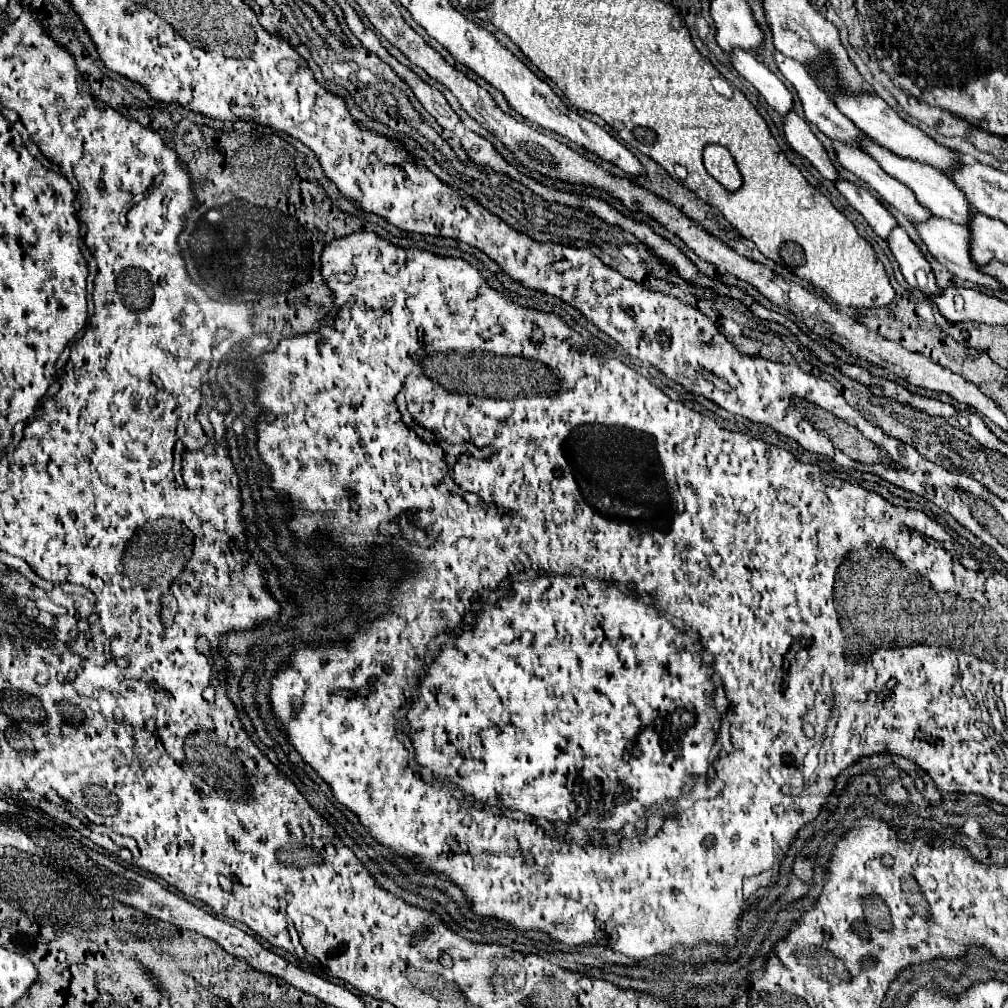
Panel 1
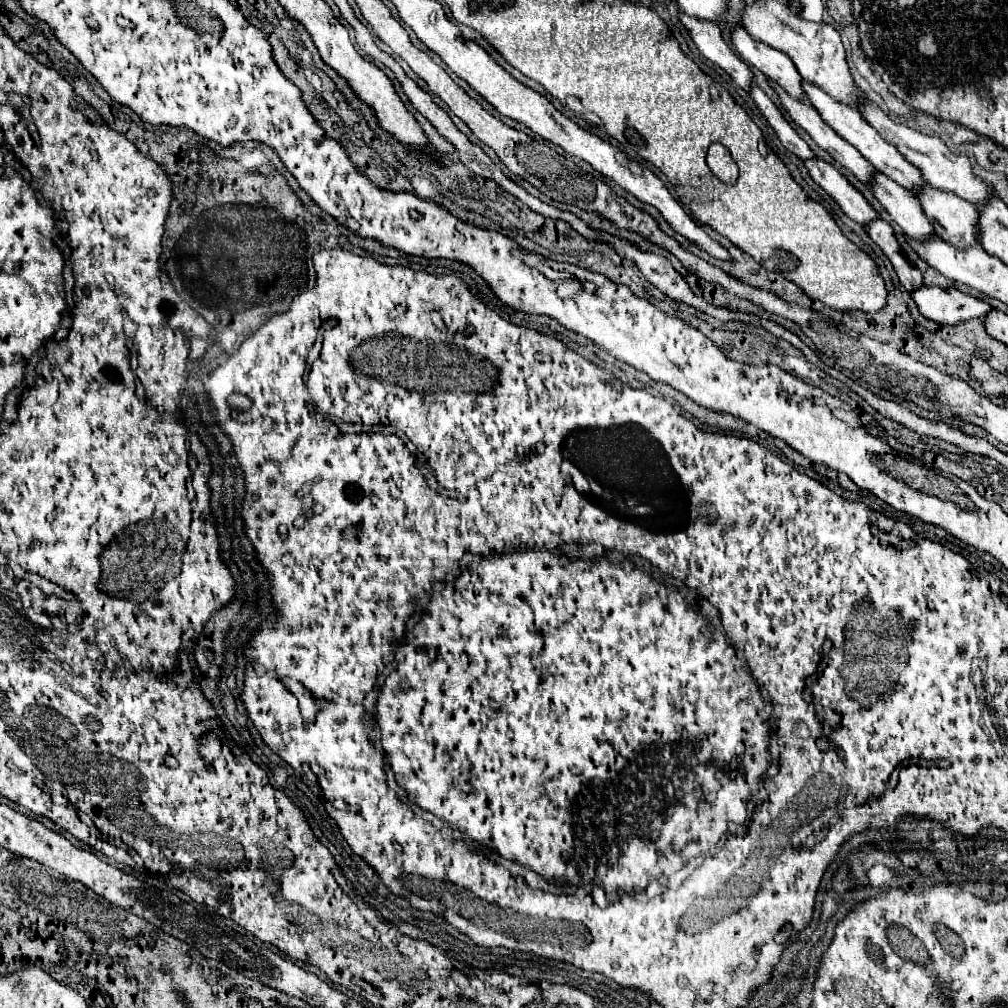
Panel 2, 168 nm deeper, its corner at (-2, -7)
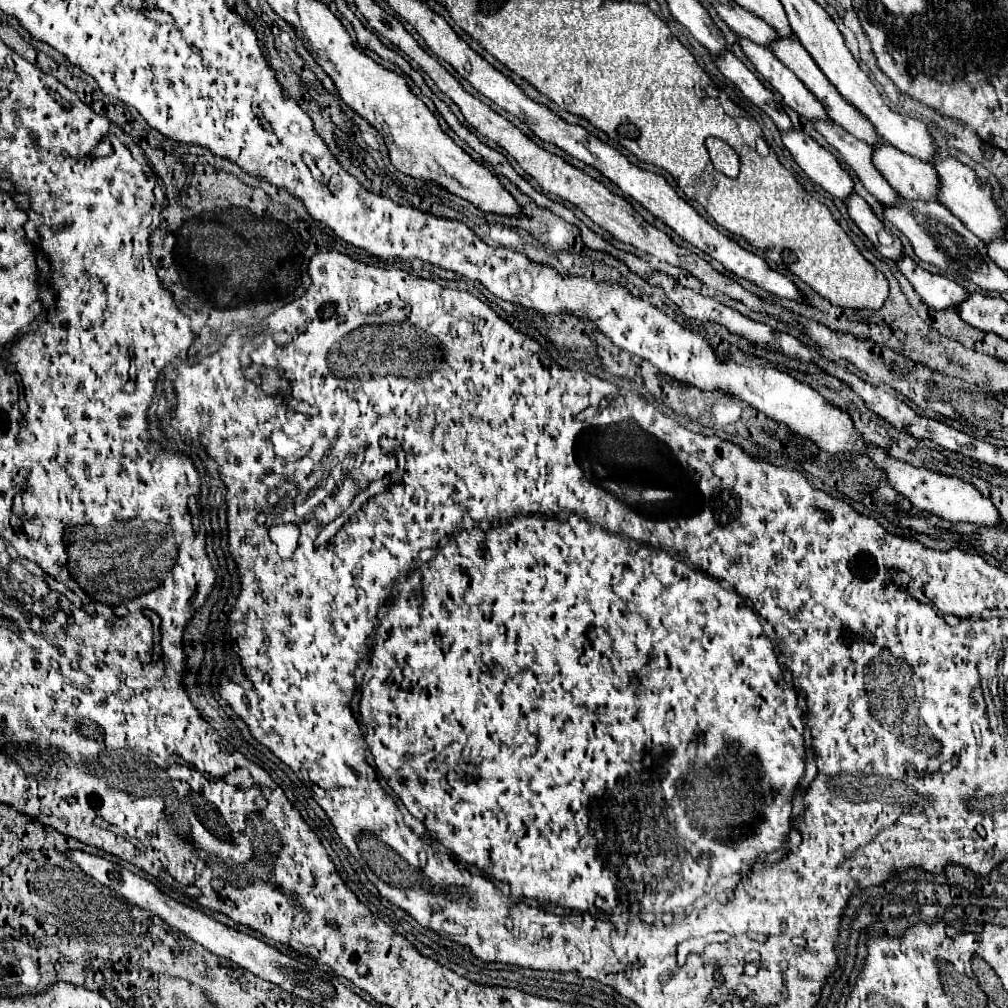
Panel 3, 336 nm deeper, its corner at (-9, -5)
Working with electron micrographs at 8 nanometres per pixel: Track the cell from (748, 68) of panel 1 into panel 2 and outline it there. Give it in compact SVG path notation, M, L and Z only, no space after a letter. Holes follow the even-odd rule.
M686 13L680 15L680 21L686 25L698 51L706 59L710 59L714 65L724 69L732 77L732 81L738 87L742 87L744 91L750 91L754 87L754 75L752 75L750 67L726 45L726 41L722 39L720 27L716 23L700 21L700 19L690 17Z

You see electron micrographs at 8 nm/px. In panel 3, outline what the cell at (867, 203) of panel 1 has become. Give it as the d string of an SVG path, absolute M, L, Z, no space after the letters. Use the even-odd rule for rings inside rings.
M791 127L789 131L779 131L779 133L781 133L783 145L791 151L791 155L799 163L799 167L817 185L821 185L825 191L829 191L833 197L845 201L845 195L849 195L853 191L853 181L841 169L839 161L833 157L833 153L823 149L801 129Z

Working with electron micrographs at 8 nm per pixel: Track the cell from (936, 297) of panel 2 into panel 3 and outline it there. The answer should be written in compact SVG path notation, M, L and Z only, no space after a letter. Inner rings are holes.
M907 255L897 259L897 269L909 279L919 297L933 309L955 309L967 297L967 291L959 283L921 269Z

